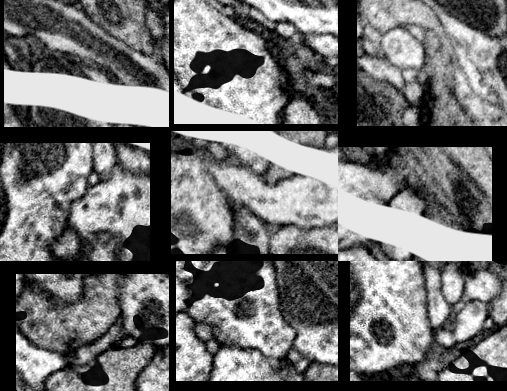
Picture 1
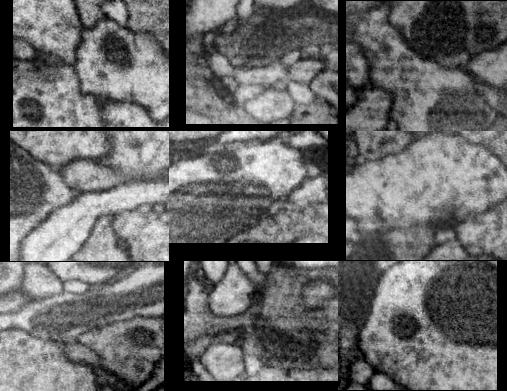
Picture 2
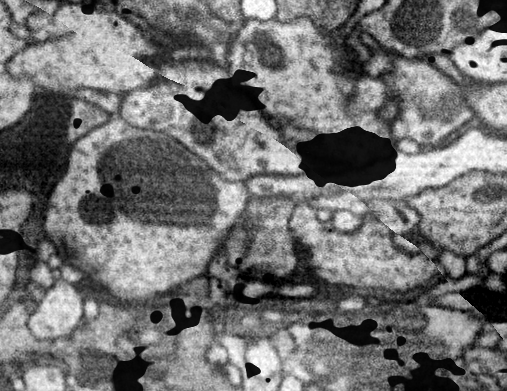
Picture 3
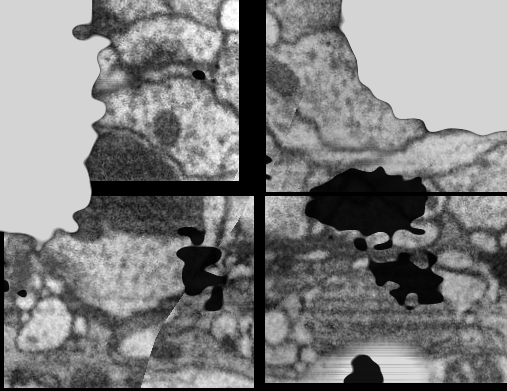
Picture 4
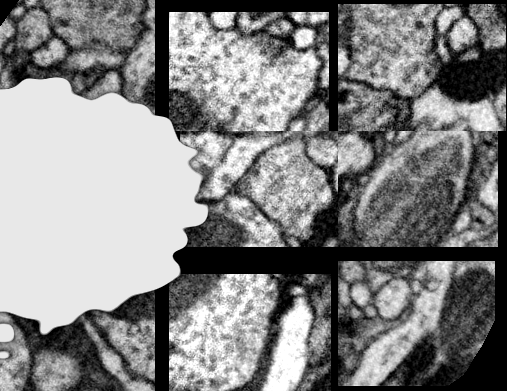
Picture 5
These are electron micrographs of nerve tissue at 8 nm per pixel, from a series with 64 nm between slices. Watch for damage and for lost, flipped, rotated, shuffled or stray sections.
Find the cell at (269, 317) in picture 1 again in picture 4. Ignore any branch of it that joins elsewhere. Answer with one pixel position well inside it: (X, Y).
(181, 115)

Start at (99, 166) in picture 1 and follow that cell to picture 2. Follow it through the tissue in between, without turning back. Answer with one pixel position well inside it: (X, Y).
(39, 283)

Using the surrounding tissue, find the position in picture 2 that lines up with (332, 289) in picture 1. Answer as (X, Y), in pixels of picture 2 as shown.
(464, 314)

